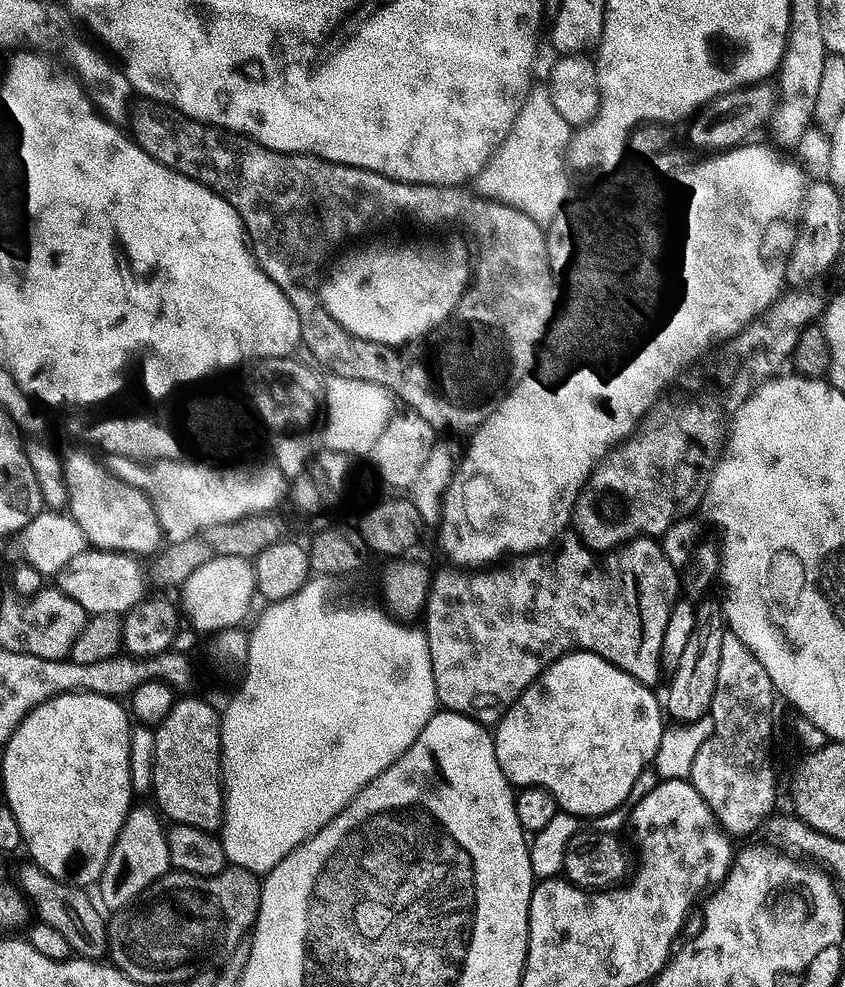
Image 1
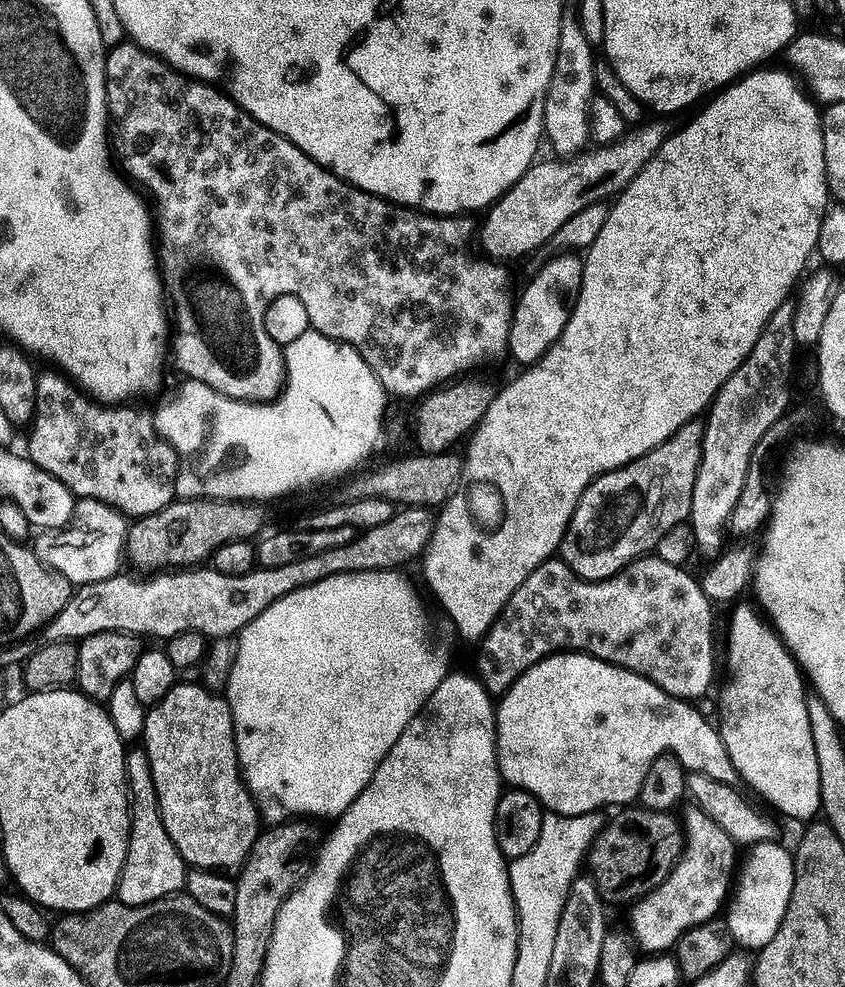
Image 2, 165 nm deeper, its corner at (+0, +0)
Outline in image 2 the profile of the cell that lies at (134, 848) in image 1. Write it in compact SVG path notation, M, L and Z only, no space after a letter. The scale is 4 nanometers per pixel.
M143 750L129 751L128 787L132 801L132 841L128 844L128 861L120 875L119 903L131 908L141 908L181 895L188 883L190 865L178 850L162 822L162 810L158 802L158 790L154 786L154 774L150 770L148 753Z

